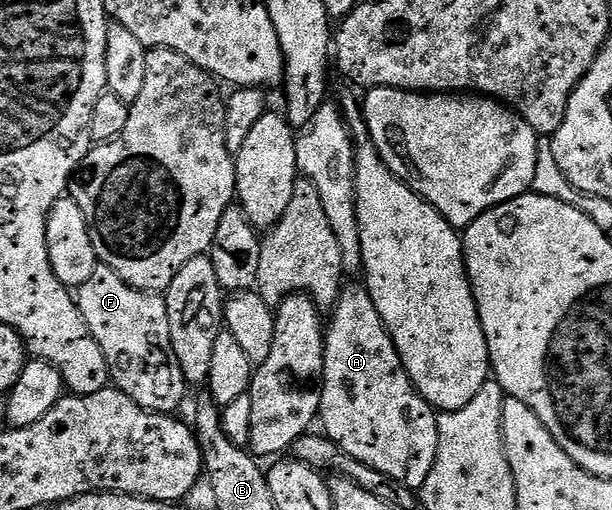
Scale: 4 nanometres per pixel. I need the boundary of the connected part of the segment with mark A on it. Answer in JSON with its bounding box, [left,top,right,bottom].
[319,284,439,490]

